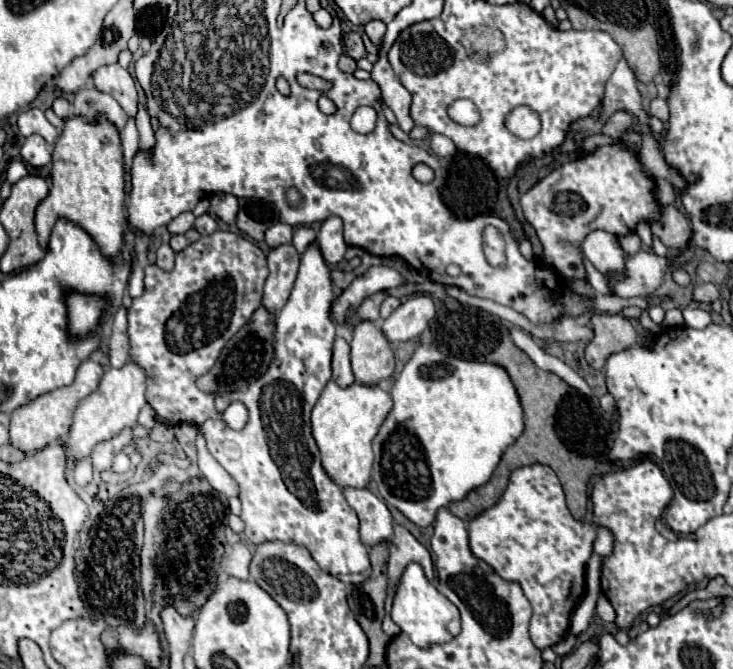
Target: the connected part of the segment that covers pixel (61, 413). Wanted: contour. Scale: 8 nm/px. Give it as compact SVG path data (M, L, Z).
M85 360L77 368L77 378L73 384L45 392L43 396L37 396L25 406L15 408L11 414L11 444L15 448L21 448L23 452L33 452L33 450L45 448L47 444L59 442L71 428L71 416L75 414L75 404L79 404L83 396L89 396L91 392L95 392L101 376L103 376L103 366L99 362Z

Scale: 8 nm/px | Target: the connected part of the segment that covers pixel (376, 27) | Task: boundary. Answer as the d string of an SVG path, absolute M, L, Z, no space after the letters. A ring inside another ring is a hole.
M371 20L371 22L367 22L367 24L363 26L363 30L365 30L365 34L367 34L375 44L379 44L381 38L383 38L383 34L385 34L385 24L383 24L381 20Z

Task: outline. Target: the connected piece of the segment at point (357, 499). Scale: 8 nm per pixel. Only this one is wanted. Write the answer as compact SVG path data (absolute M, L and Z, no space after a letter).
M343 488L347 504L357 512L361 522L361 540L367 546L375 546L381 540L389 540L393 534L391 512L381 498L367 488Z

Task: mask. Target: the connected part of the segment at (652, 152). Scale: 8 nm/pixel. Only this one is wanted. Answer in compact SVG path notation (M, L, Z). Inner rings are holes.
M645 136L645 138L643 138L643 150L641 150L641 154L639 154L639 160L643 162L643 166L645 166L647 170L653 172L653 176L665 178L665 180L669 180L677 190L681 190L681 188L685 186L685 180L677 174L675 168L671 168L671 166L665 162L663 152L661 152L661 148L657 148L657 146L659 146L659 144L657 144L655 138Z

